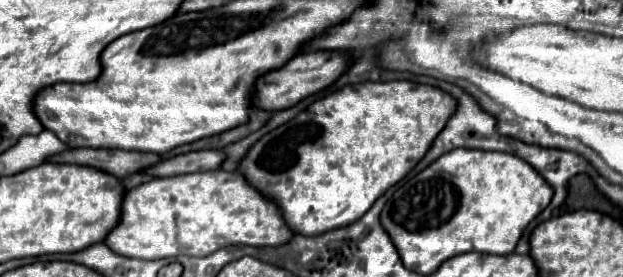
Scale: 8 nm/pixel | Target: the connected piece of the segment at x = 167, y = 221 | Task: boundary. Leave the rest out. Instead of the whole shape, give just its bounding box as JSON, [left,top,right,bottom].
[103,170,293,260]

